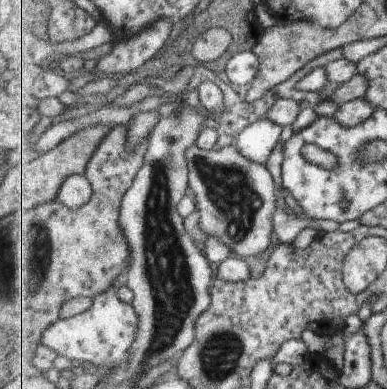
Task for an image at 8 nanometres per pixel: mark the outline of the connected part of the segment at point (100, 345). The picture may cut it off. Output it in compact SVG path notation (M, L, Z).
M113 287L93 299L93 306L78 316L60 319L55 322L42 337L42 345L55 350L58 355L86 361L97 367L106 367L113 372L117 366L129 362L131 346L135 344L141 318L135 306L121 302L117 290Z

